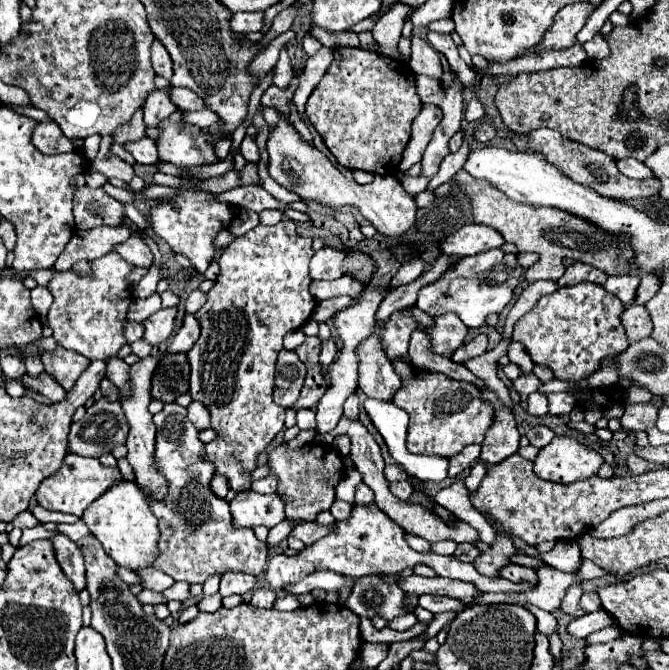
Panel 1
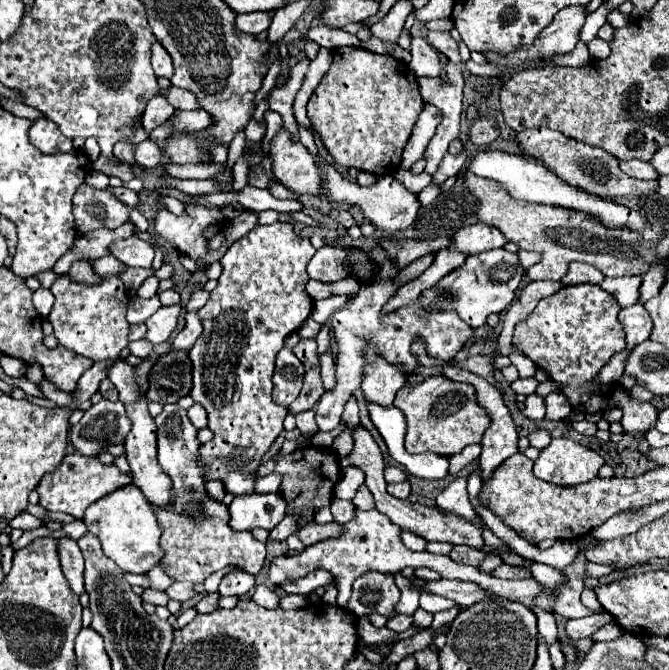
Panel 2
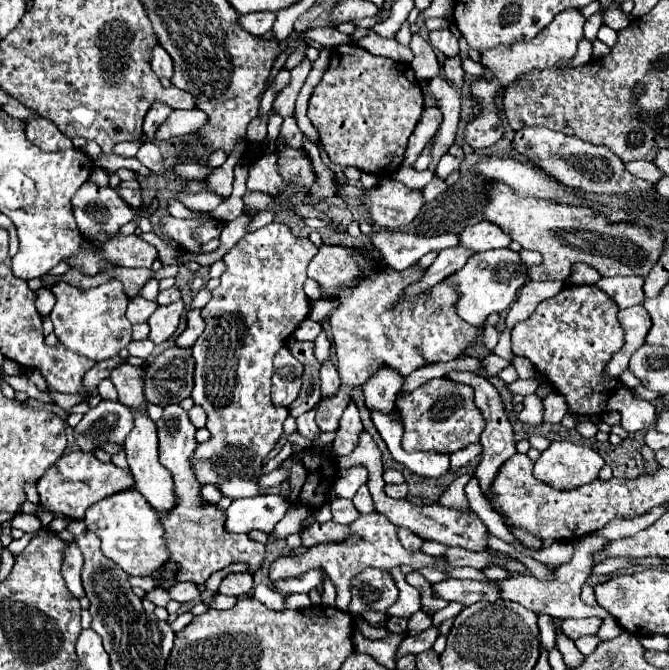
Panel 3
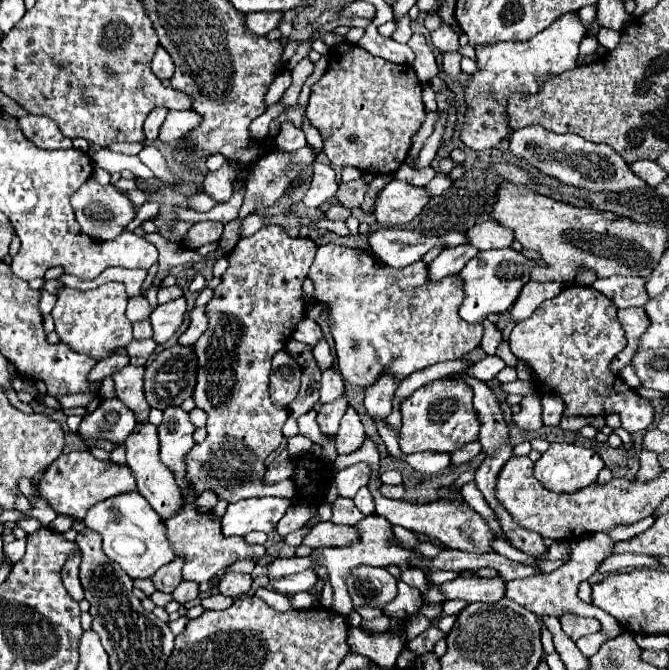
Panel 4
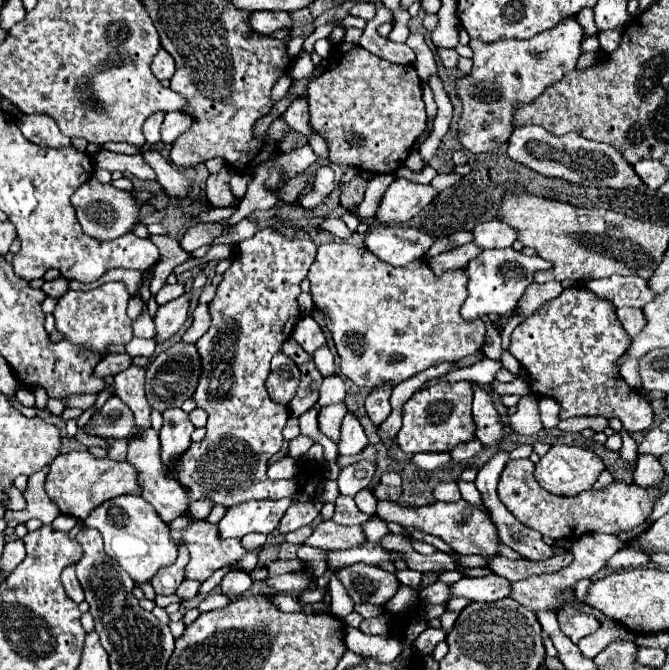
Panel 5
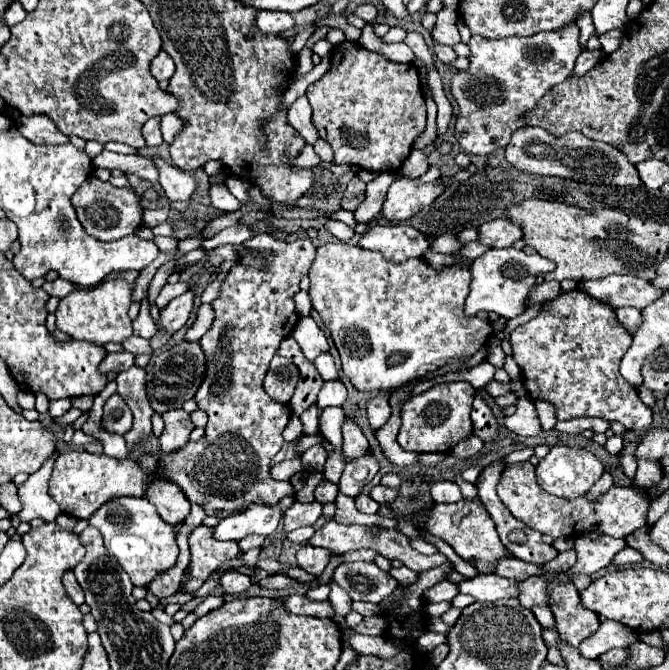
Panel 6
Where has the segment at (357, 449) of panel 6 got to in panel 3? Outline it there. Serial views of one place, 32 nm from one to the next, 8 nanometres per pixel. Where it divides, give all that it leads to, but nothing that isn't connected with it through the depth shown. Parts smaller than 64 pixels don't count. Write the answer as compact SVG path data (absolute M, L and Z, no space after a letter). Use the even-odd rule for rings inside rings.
M350 402L348 408L344 410L344 414L342 414L340 428L338 428L336 438L334 438L334 452L338 456L350 454L356 448L362 430L364 428L362 428L362 422L360 422L360 416L358 416L358 408Z

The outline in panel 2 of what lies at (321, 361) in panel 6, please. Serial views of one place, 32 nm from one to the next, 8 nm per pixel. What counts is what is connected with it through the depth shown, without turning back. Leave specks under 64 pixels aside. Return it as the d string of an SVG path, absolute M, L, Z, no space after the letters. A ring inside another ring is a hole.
M322 326L320 334L316 336L316 344L318 344L318 356L322 356L322 354L328 352L328 348L330 348L330 334L328 334L326 326Z

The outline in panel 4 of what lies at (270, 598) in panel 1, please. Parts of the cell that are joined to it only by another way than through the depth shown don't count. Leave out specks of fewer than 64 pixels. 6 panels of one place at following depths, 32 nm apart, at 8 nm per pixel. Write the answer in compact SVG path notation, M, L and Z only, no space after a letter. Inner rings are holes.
M260 588L260 590L256 592L256 596L262 598L264 602L268 602L268 606L272 606L272 608L278 610L278 612L280 612L280 610L282 610L282 612L294 610L290 596L284 596L284 594L280 594L280 592L272 592L272 590L264 590L264 588Z

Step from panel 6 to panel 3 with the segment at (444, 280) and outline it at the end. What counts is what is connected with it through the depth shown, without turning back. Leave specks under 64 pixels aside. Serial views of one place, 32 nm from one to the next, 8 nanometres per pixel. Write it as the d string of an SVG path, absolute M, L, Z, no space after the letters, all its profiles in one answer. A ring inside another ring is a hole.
M324 244L318 248L318 254L308 266L308 278L318 282L322 298L340 302L328 320L334 334L342 386L338 396L318 404L316 422L322 432L338 430L341 416L350 400L350 390L370 380L380 364L394 368L400 376L408 376L426 364L458 358L466 352L466 348L476 344L482 330L480 326L464 322L456 314L456 300L460 300L460 292L456 292L448 280L442 280L430 290L408 298L404 288L422 280L422 268L410 266L408 270L398 272L378 268L370 258L364 260L366 264L360 268L358 258L350 248Z

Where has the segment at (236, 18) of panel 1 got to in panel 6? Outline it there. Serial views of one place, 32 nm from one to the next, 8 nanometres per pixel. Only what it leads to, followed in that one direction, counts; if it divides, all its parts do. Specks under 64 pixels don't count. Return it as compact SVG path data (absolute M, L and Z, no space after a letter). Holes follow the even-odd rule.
M260 10L256 16L256 26L266 32L266 34L280 34L290 28L294 28L294 18L288 12L270 12L270 10Z

